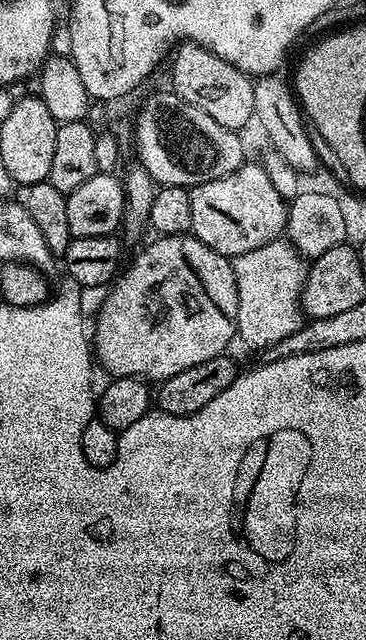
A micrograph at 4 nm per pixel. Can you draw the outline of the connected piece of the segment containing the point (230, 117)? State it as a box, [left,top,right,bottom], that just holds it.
[170,42,254,132]

